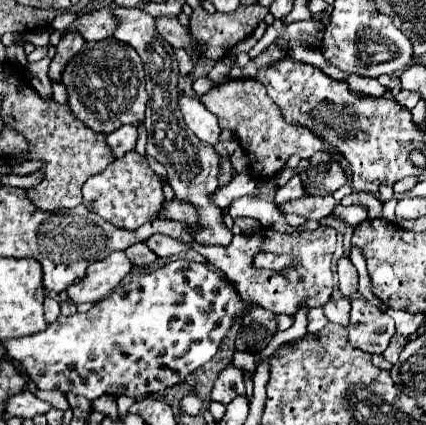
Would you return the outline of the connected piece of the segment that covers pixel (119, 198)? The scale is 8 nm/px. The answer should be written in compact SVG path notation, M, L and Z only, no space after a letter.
M132 150L124 158L108 164L108 168L104 172L86 180L86 184L82 186L82 194L84 194L82 204L88 210L102 216L106 222L114 224L116 228L136 230L142 224L146 224L148 220L158 218L162 204L164 204L162 186L164 186L164 178L160 178L150 168L146 158L142 158L136 150Z

